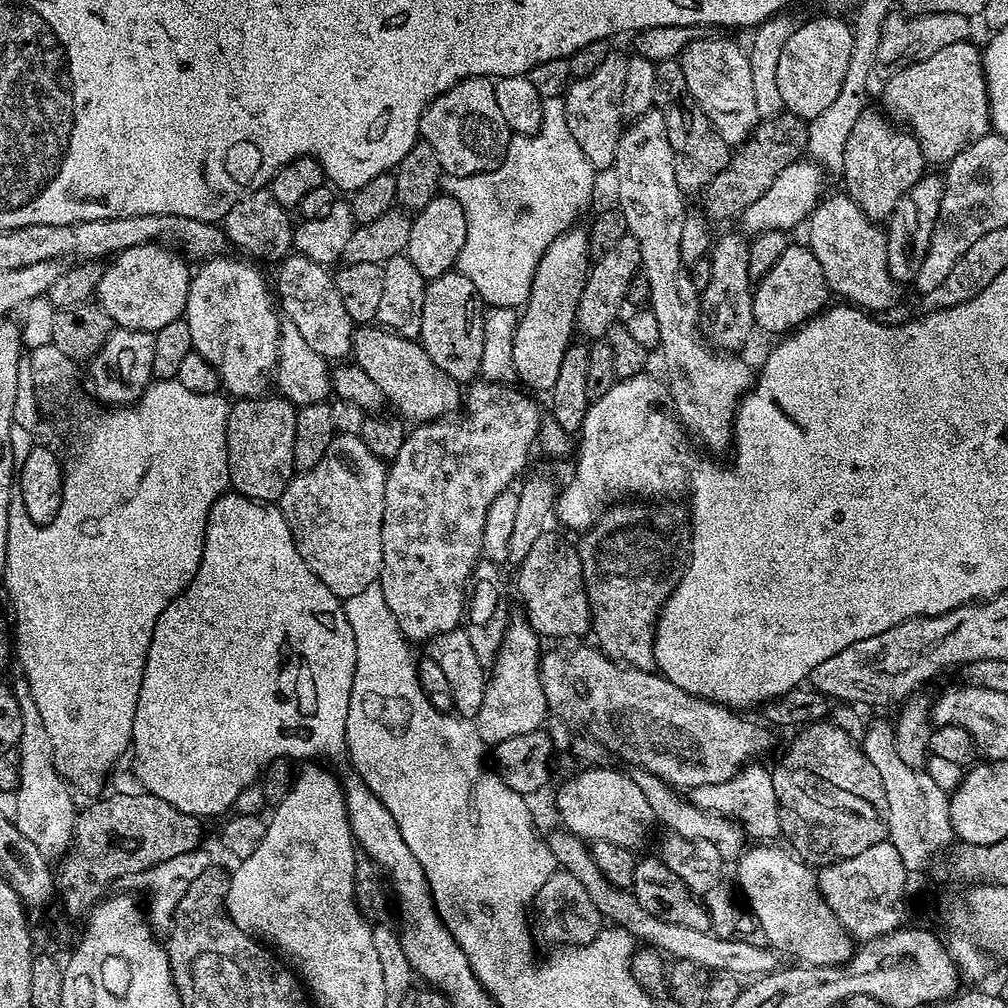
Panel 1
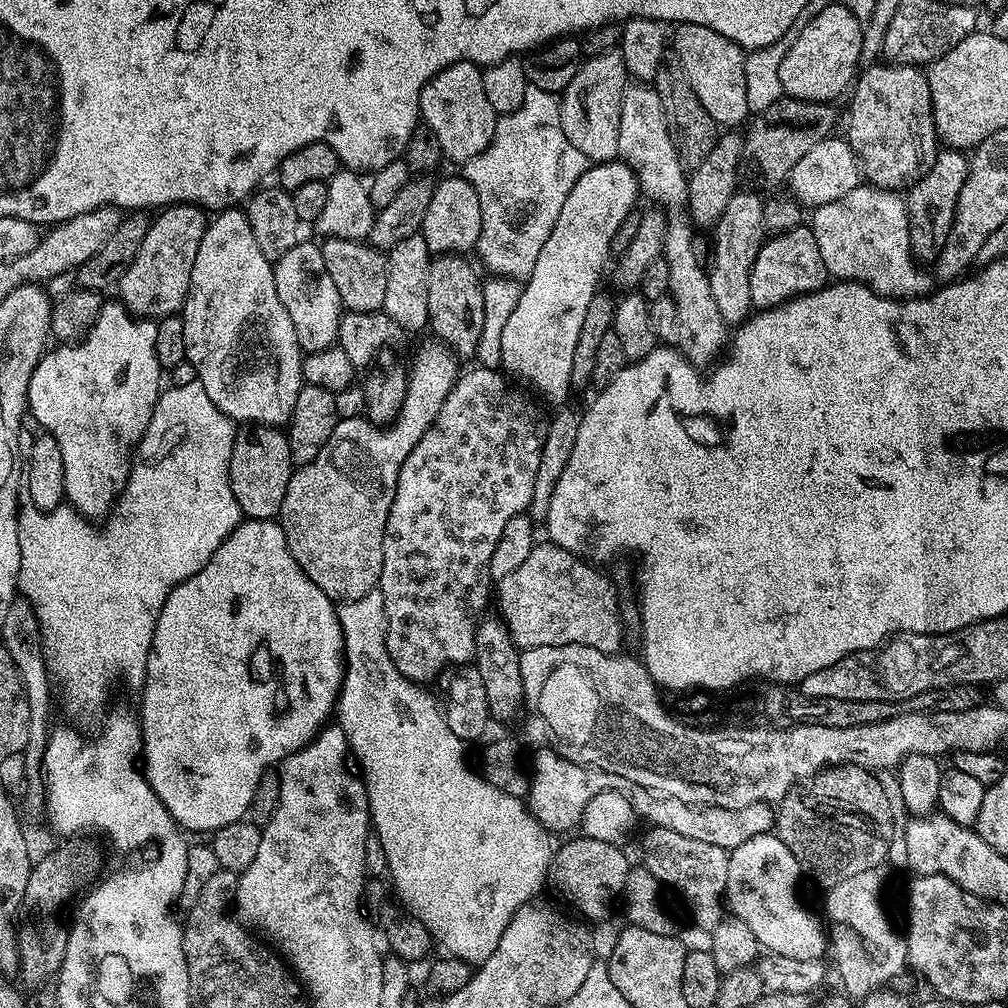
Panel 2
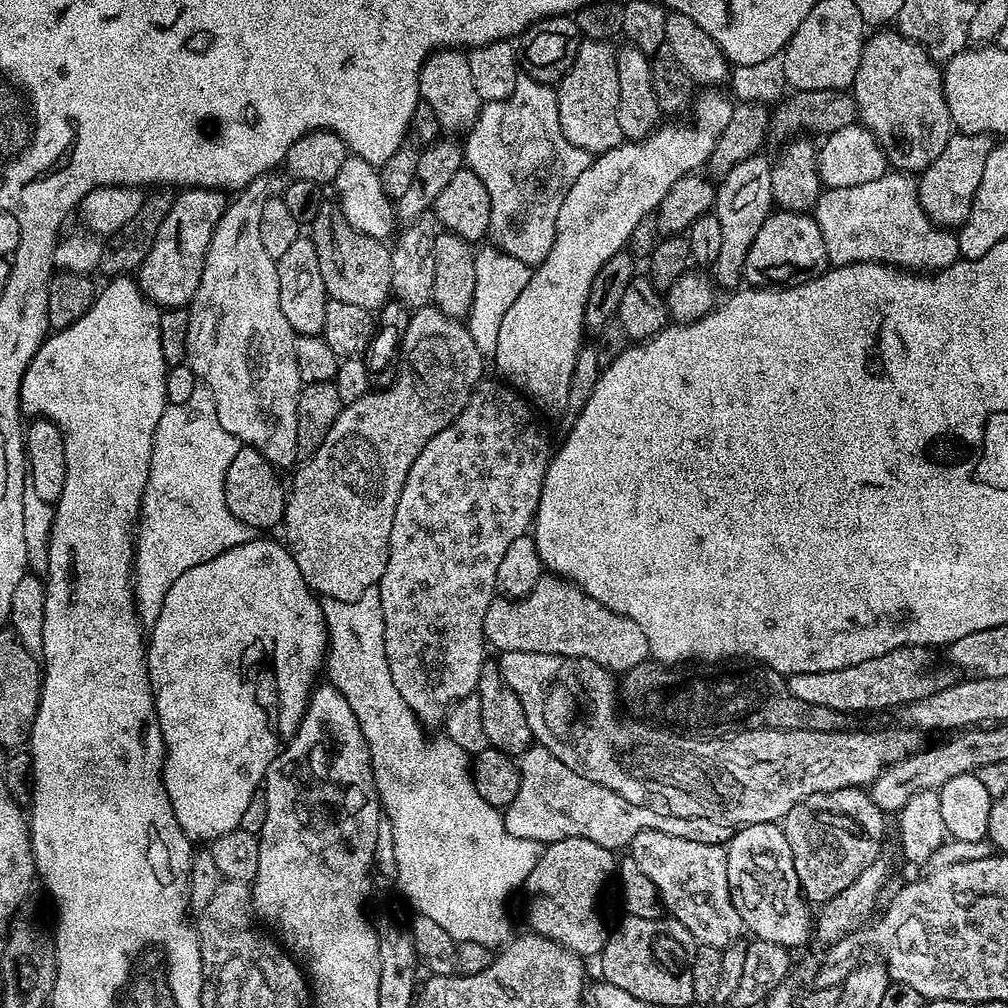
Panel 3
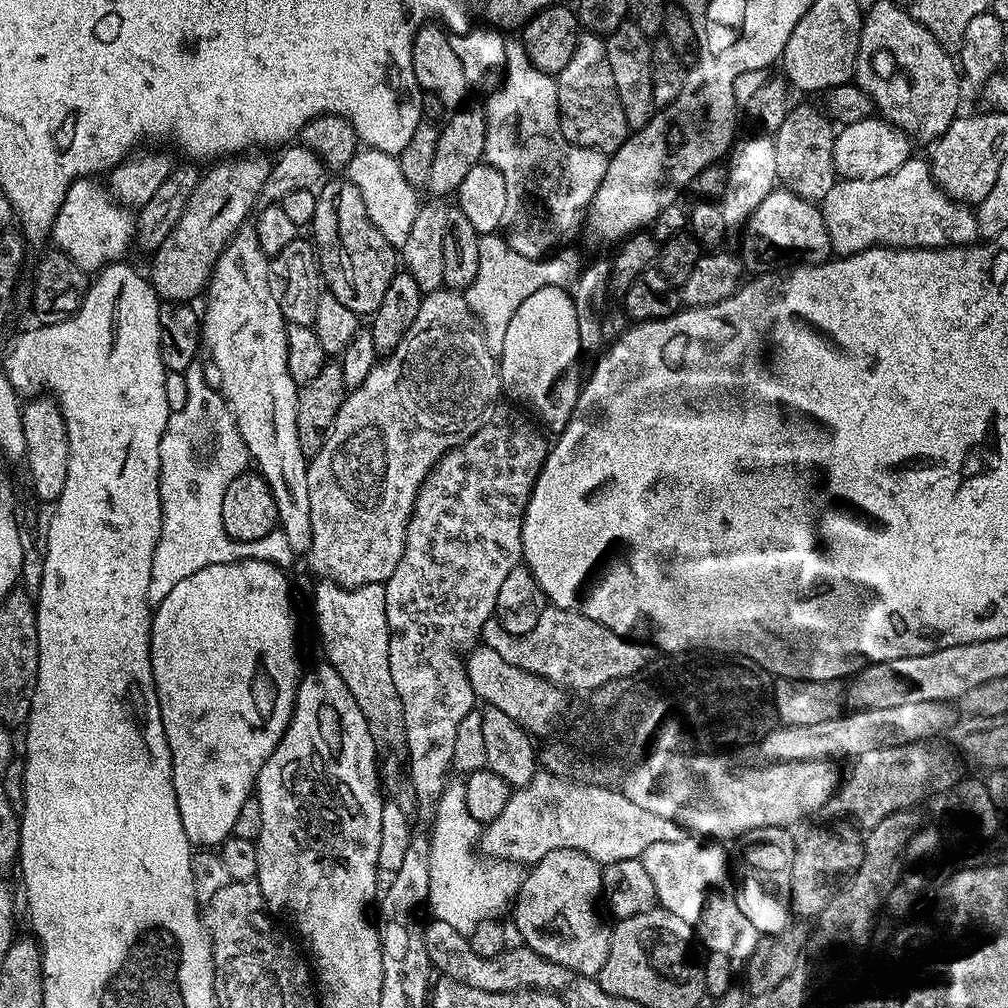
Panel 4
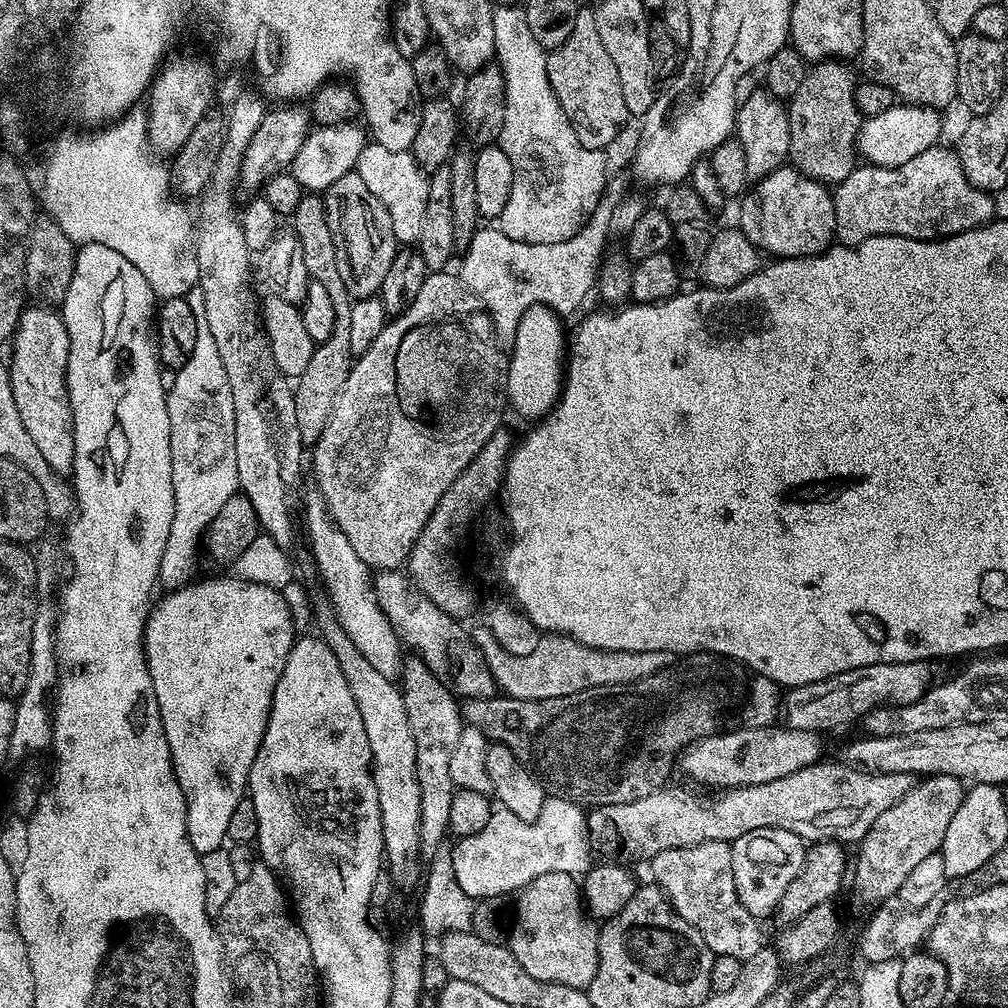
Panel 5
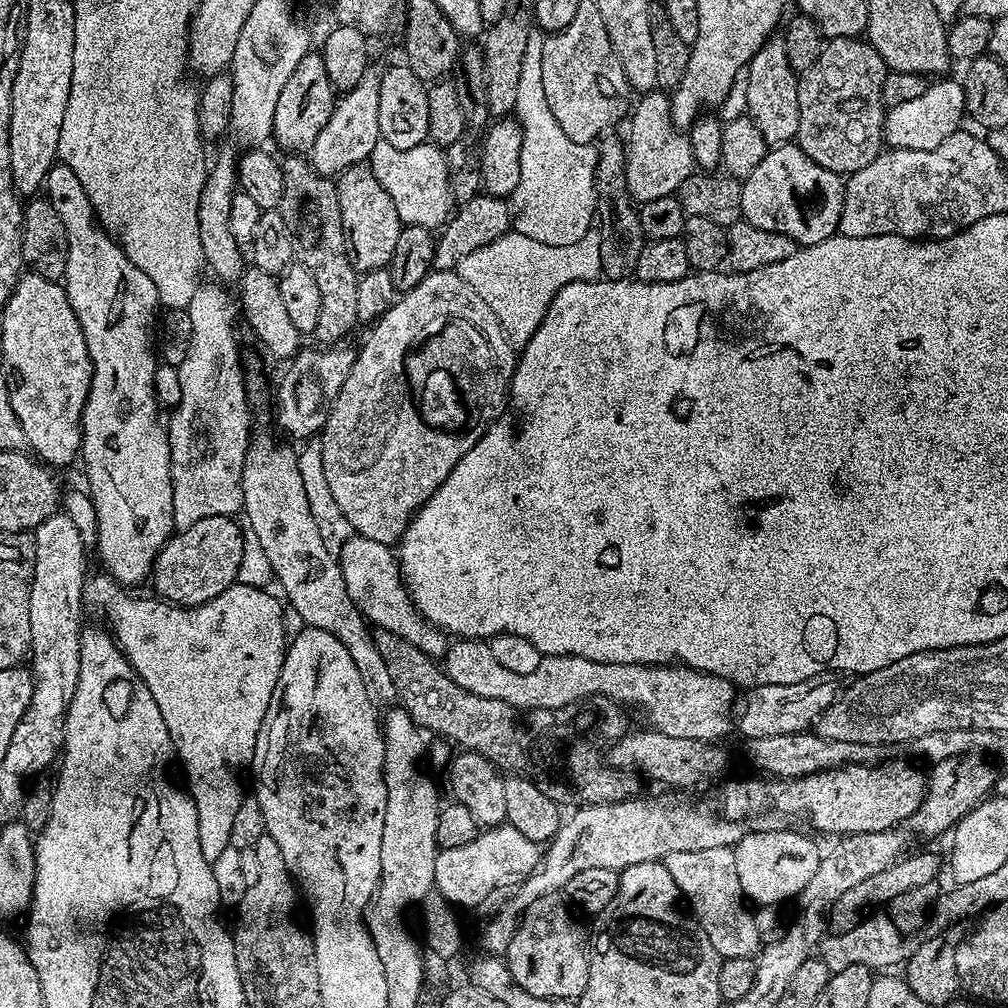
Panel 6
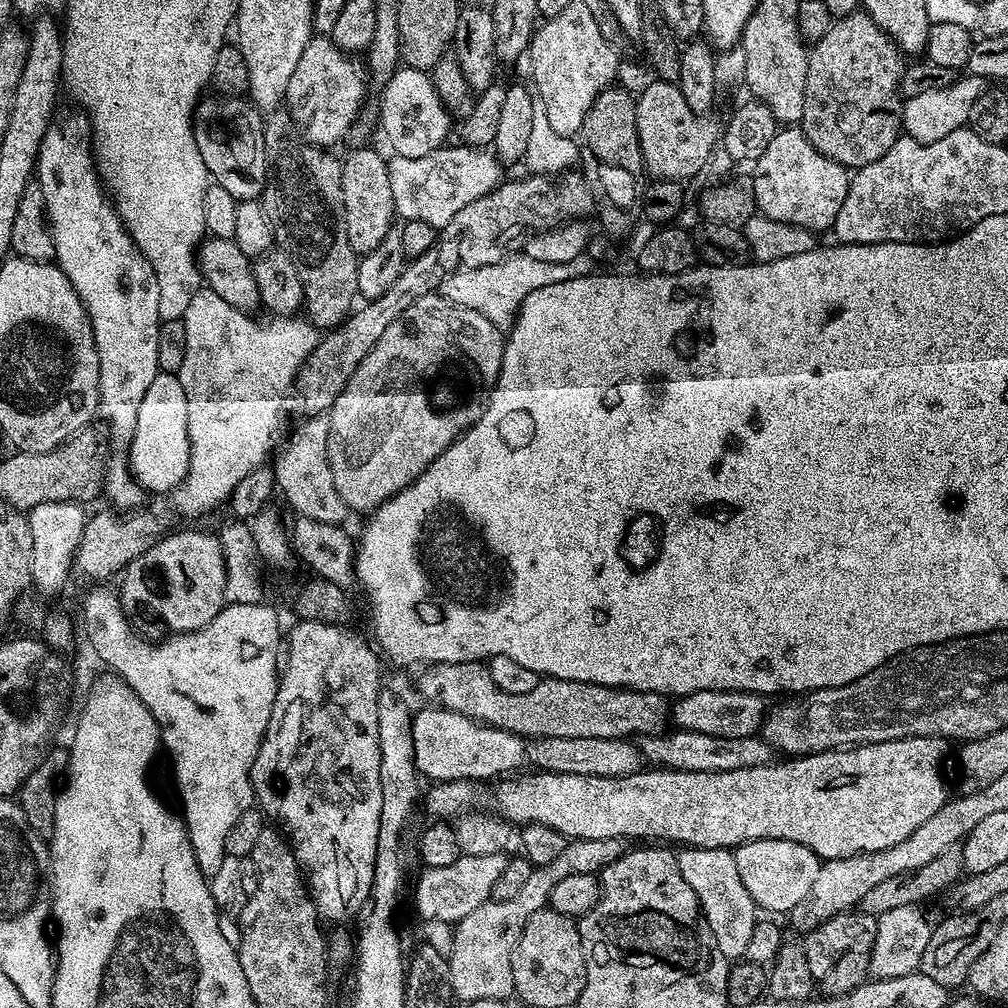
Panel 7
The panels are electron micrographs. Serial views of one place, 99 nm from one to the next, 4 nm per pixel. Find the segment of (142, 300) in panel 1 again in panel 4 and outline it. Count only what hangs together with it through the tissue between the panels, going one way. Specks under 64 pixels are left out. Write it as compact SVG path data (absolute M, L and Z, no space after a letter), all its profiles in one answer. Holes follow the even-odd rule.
M244 154L239 158L221 159L209 168L212 169L205 171L194 186L174 230L170 230L151 253L150 283L161 301L192 302L199 292L201 295L207 289L212 268L229 238L245 223L244 218L253 213L252 206L259 199L260 190L270 174L272 160L264 154Z

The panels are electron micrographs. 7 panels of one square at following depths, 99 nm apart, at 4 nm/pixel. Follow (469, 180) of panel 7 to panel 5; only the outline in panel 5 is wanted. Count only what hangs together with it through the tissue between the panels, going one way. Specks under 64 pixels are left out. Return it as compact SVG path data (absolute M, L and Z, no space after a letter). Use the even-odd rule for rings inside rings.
M368 142L362 154L358 154L354 170L362 182L366 182L366 190L370 190L370 194L374 194L374 198L386 206L397 241L404 246L415 245L422 230L422 218L426 218L429 177L417 166L411 151L386 150L386 146Z

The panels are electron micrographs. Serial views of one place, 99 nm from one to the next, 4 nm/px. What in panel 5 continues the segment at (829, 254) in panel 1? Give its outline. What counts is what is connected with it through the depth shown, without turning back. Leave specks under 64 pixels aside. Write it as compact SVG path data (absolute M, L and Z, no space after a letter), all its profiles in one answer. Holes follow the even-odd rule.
M943 146L922 150L918 158L910 158L910 162L902 162L902 166L897 168L858 166L843 182L835 185L832 201L836 215L836 240L844 246L861 244L875 236L943 240L945 236L962 234L989 223L996 210L995 199L967 180L957 153L951 147L948 149Z

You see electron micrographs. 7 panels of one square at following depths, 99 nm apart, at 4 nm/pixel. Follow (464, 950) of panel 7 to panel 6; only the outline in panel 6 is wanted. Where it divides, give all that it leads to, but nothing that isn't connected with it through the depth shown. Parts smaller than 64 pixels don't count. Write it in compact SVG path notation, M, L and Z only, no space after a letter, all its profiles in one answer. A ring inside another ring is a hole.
M620 800L616 804L585 804L577 807L572 817L567 817L566 822L561 823L557 832L552 835L552 839L547 841L543 849L538 866L530 875L519 881L515 889L512 901L498 913L487 921L484 928L484 949L488 954L507 953L510 946L510 938L514 938L516 925L520 923L527 908L538 898L556 894L563 889L566 881L578 870L614 870L621 873L625 868L634 866L638 862L663 862L670 854L683 854L689 850L718 850L719 848L732 848L741 838L743 838L746 828L739 820L725 818L719 811L711 812L708 808L703 808L700 804L679 804L676 800Z

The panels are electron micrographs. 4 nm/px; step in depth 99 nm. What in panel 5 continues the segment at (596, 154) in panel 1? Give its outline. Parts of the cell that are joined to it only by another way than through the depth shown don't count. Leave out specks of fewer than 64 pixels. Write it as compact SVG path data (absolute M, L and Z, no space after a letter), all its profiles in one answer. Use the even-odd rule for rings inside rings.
M588 6L581 7L578 18L574 18L574 30L570 30L570 38L562 42L562 46L548 52L546 74L550 78L550 86L582 146L587 148L607 149L607 144L616 140L620 127L630 120L626 110L626 102L622 99L622 82L618 82L618 69L614 67L614 58L602 47L602 38L598 34L598 22L595 11Z

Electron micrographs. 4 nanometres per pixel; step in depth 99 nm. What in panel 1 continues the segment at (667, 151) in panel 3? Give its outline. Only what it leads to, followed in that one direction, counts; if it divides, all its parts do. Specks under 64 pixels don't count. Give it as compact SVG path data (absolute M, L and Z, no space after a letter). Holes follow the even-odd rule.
M580 226L554 238L542 256L542 262L538 264L530 298L519 313L514 334L515 379L521 380L519 383L533 393L551 393L558 378L562 354L566 354L569 344L574 340L576 307L584 290L589 267L589 233L584 228L580 229Z

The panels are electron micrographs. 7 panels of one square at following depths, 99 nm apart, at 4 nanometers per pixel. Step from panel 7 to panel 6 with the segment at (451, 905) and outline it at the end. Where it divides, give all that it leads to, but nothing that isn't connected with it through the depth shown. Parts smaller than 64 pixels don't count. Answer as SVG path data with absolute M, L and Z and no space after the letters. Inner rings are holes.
M510 823L497 824L495 828L481 831L466 846L454 849L441 848L434 862L434 888L447 903L453 906L472 904L478 906L486 894L495 887L515 885L535 870L542 855L542 848L535 840L518 834Z

